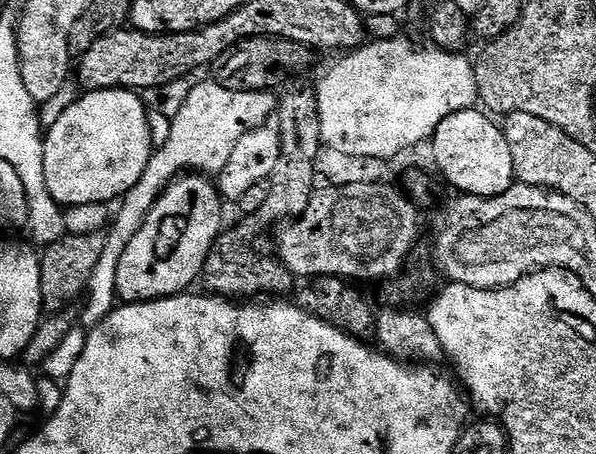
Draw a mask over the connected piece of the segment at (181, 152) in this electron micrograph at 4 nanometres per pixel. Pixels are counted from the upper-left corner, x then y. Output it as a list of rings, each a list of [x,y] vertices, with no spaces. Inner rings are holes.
[[[208,82],[208,84],[199,85],[196,83],[192,87],[189,98],[185,101],[185,106],[181,107],[181,112],[174,119],[166,117],[165,114],[161,114],[157,110],[148,111],[149,134],[155,149],[152,151],[149,166],[145,166],[145,174],[141,174],[141,178],[137,178],[137,186],[130,188],[118,201],[119,212],[117,208],[109,227],[106,229],[107,241],[105,242],[105,250],[101,250],[101,262],[97,262],[97,267],[93,270],[93,278],[89,278],[87,283],[85,296],[87,309],[84,310],[83,321],[81,321],[84,329],[90,330],[96,324],[100,324],[117,306],[115,295],[117,266],[121,263],[121,257],[125,255],[129,242],[133,242],[133,238],[137,238],[137,230],[141,230],[145,218],[151,213],[160,194],[184,174],[217,174],[220,172],[225,166],[225,162],[229,162],[229,156],[233,154],[233,146],[237,146],[237,142],[241,142],[241,138],[247,132],[251,132],[254,128],[264,127],[270,121],[267,119],[273,116],[276,108],[277,100],[271,92],[234,92],[214,82]]]

